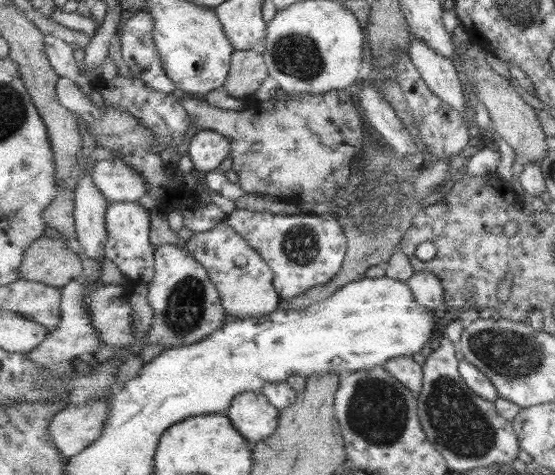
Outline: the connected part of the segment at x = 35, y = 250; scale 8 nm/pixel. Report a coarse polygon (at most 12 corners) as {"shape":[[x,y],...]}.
{"shape":[[62,238],[27,248],[25,279],[61,289],[84,275]]}

